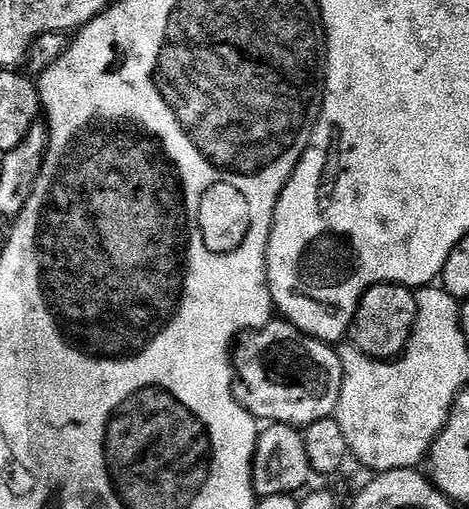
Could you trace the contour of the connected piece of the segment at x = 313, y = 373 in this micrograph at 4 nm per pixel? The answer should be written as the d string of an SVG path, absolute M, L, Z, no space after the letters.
M273 320L267 322L264 326L261 326L259 330L249 333L247 336L239 339L238 345L234 350L234 378L244 391L239 391L238 397L240 399L240 405L245 410L249 410L252 413L253 418L259 420L264 424L275 424L281 422L287 426L295 426L297 428L306 428L310 424L314 424L318 420L323 418L331 418L337 413L336 405L340 399L340 393L342 392L342 384L344 383L344 365L340 362L339 353L329 343L312 338L308 334L304 334L297 326L293 326L291 322L287 320Z

